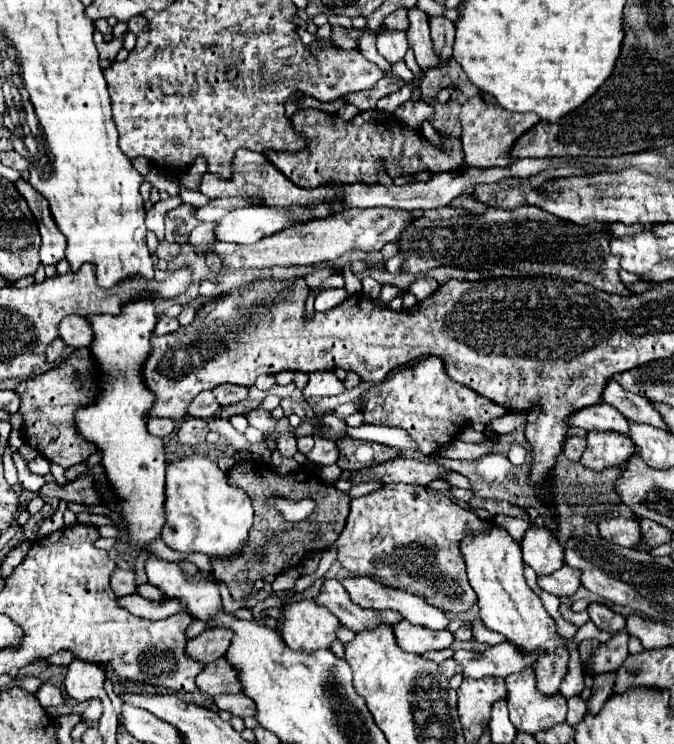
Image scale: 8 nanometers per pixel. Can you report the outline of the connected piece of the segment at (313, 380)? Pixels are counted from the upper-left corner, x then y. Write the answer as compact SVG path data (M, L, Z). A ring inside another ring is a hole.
M311 372L309 384L303 390L305 398L317 398L317 396L335 396L345 390L343 382L335 376L335 372Z

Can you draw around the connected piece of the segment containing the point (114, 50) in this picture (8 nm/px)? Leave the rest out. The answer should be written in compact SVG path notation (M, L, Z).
M98 30L94 31L94 42L99 52L100 60L110 60L113 63L121 48L123 48L124 36L113 37L110 41L106 42L103 39L103 34Z

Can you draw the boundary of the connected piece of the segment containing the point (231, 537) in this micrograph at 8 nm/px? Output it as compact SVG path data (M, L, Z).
M193 454L167 466L167 524L163 540L179 552L203 552L207 556L233 556L243 548L253 524L249 496L227 482L227 476L207 456Z

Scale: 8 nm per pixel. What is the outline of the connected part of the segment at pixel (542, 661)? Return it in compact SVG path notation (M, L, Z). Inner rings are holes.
M489 520L491 528L487 532L467 532L461 542L461 556L467 564L469 584L477 592L477 604L483 624L503 634L511 644L519 646L525 652L539 650L539 660L533 666L537 672L539 690L545 694L555 694L559 690L561 680L567 674L567 660L569 652L565 648L565 640L557 636L555 620L547 614L541 598L527 586L523 576L523 558L521 546L511 534L497 522Z

